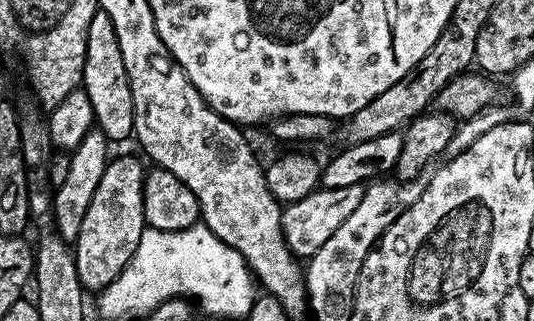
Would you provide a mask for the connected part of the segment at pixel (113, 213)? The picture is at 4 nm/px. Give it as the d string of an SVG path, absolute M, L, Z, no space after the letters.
M134 157L107 160L104 175L92 195L92 204L84 214L84 223L80 223L78 240L72 245L83 290L107 289L120 271L128 267L140 243L140 235L148 228L144 219L144 179L147 172L147 166L142 166Z

